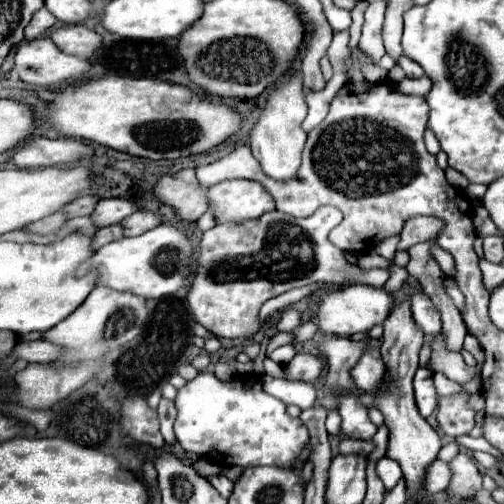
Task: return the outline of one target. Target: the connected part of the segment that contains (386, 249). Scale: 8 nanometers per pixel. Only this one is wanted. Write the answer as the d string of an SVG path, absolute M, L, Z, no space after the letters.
M388 237L388 239L384 239L382 243L378 243L374 251L376 251L378 255L382 255L384 259L390 259L390 261L392 261L392 257L394 257L394 253L396 253L398 241L400 241L400 237Z

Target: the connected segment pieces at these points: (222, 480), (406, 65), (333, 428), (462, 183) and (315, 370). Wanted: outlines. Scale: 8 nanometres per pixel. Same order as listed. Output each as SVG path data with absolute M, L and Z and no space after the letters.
M222 474L213 475L207 480L218 490L222 497L228 499L231 496L234 489L234 483L227 479L225 476Z
M400 57L400 67L404 69L406 77L412 77L412 79L418 79L418 77L422 77L422 75L424 75L424 69L422 69L422 67L418 65L418 63L410 61L408 57Z
M330 410L328 411L328 419L326 419L326 429L330 435L340 435L341 434L341 418L338 415L338 411Z
M452 167L446 169L446 179L448 179L448 183L454 185L456 189L466 189L466 187L470 185L470 181L468 181L462 173L458 173L456 169L452 169Z
M298 353L288 365L282 367L284 375L292 381L304 381L304 383L312 383L314 379L320 377L322 371L322 359L318 355L306 355L306 353Z

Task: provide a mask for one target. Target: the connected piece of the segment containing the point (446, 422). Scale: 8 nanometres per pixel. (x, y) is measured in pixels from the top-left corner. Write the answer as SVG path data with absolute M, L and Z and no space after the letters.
M466 393L456 395L456 397L440 397L440 401L438 401L438 425L446 435L458 437L458 435L472 431L476 413L466 407L466 401L468 401Z

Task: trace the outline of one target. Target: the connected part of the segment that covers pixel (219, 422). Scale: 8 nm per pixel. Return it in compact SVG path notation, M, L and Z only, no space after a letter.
M198 373L196 379L188 381L182 389L178 389L176 395L176 409L178 417L174 423L174 433L178 443L186 453L194 453L198 457L206 457L218 465L224 467L256 467L256 465L272 465L272 467L284 467L294 469L294 463L298 461L302 449L308 443L308 429L300 419L294 419L286 413L286 405L268 395L262 389L262 381L258 375L240 375L232 381L220 381L214 373Z

